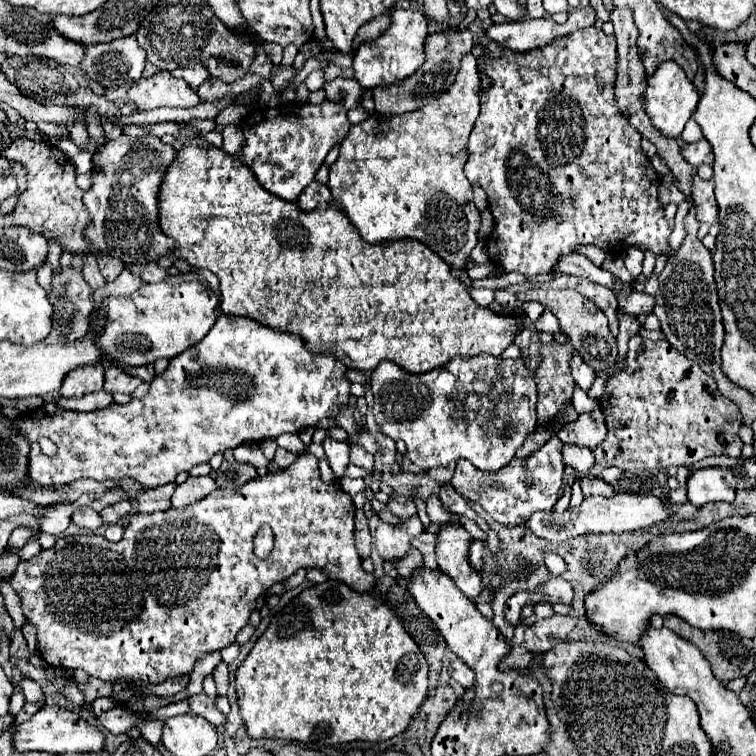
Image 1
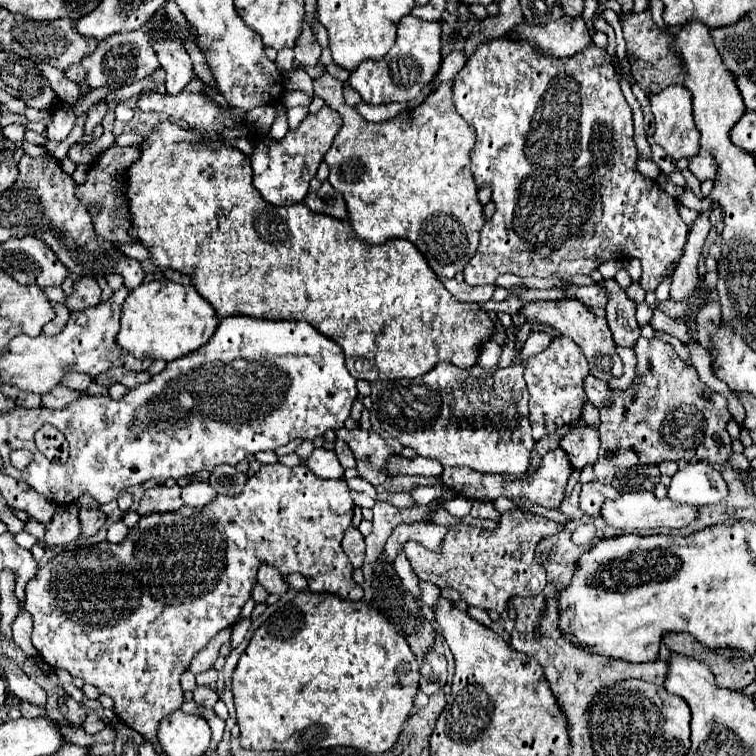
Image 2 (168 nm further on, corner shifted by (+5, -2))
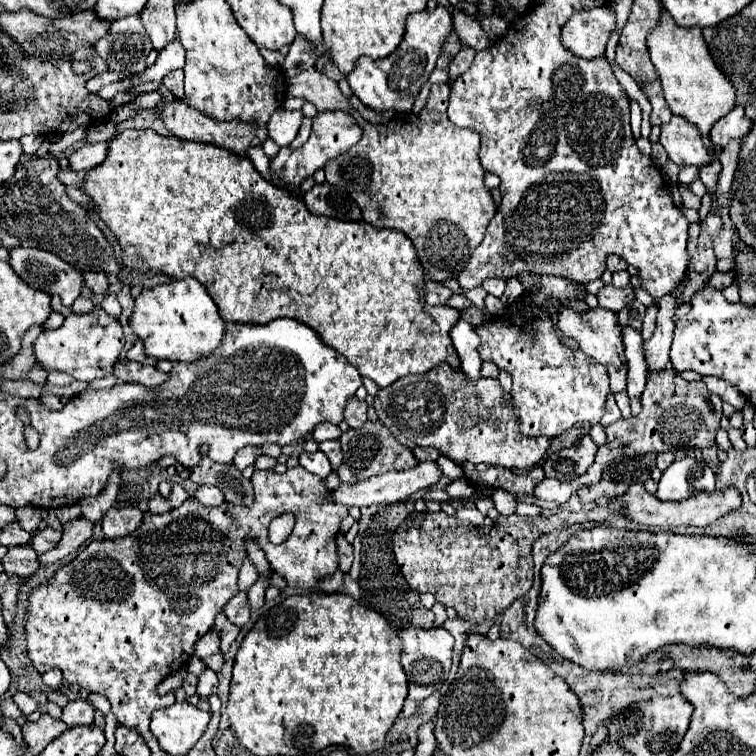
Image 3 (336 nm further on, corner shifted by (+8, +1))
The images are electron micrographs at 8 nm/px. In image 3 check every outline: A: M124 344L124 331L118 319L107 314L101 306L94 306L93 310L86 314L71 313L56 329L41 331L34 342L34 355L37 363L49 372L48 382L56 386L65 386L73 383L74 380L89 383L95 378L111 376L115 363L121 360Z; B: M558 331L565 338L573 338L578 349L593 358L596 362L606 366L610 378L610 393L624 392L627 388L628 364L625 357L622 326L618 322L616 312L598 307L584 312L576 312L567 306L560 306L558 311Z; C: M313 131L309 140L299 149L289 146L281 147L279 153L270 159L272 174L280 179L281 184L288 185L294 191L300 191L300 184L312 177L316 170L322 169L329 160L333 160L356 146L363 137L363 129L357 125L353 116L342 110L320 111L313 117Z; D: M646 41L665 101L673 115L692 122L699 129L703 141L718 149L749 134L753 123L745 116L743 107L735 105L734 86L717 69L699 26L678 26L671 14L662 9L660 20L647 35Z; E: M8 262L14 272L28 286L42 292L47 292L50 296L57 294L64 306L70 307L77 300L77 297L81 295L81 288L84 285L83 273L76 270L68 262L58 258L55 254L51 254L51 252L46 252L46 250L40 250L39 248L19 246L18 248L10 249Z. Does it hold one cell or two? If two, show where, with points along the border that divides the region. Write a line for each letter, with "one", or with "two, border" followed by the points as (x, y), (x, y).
A: two, border (49, 372), (52, 369), (61, 370), (69, 373), (75, 379)
B: one
C: one
D: two, border (735, 106), (725, 113), (708, 131), (708, 137), (712, 144)
E: one

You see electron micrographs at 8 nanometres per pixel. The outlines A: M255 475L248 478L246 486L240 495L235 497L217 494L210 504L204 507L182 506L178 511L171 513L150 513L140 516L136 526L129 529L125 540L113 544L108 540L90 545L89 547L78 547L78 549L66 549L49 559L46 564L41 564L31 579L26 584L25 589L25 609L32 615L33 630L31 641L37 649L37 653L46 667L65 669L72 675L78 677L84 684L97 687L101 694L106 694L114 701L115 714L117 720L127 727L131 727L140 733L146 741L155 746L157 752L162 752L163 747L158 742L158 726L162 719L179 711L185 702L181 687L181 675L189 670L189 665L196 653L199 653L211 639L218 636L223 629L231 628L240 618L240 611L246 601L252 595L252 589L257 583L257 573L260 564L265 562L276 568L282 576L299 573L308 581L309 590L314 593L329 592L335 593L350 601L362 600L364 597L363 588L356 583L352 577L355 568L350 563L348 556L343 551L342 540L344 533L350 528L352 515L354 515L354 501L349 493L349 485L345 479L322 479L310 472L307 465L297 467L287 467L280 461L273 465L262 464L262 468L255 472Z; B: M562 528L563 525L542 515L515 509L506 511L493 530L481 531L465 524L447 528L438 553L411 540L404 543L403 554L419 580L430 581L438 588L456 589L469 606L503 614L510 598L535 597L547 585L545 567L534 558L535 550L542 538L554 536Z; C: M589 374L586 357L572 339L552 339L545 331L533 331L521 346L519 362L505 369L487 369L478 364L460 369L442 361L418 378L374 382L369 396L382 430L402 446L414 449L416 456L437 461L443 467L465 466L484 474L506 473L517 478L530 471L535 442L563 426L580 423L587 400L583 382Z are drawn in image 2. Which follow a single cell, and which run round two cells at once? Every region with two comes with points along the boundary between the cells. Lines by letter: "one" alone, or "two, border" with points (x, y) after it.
A: one
B: one
C: two, border (551, 338), (541, 351), (525, 362), (522, 374), (528, 394), (530, 432), (535, 441)

